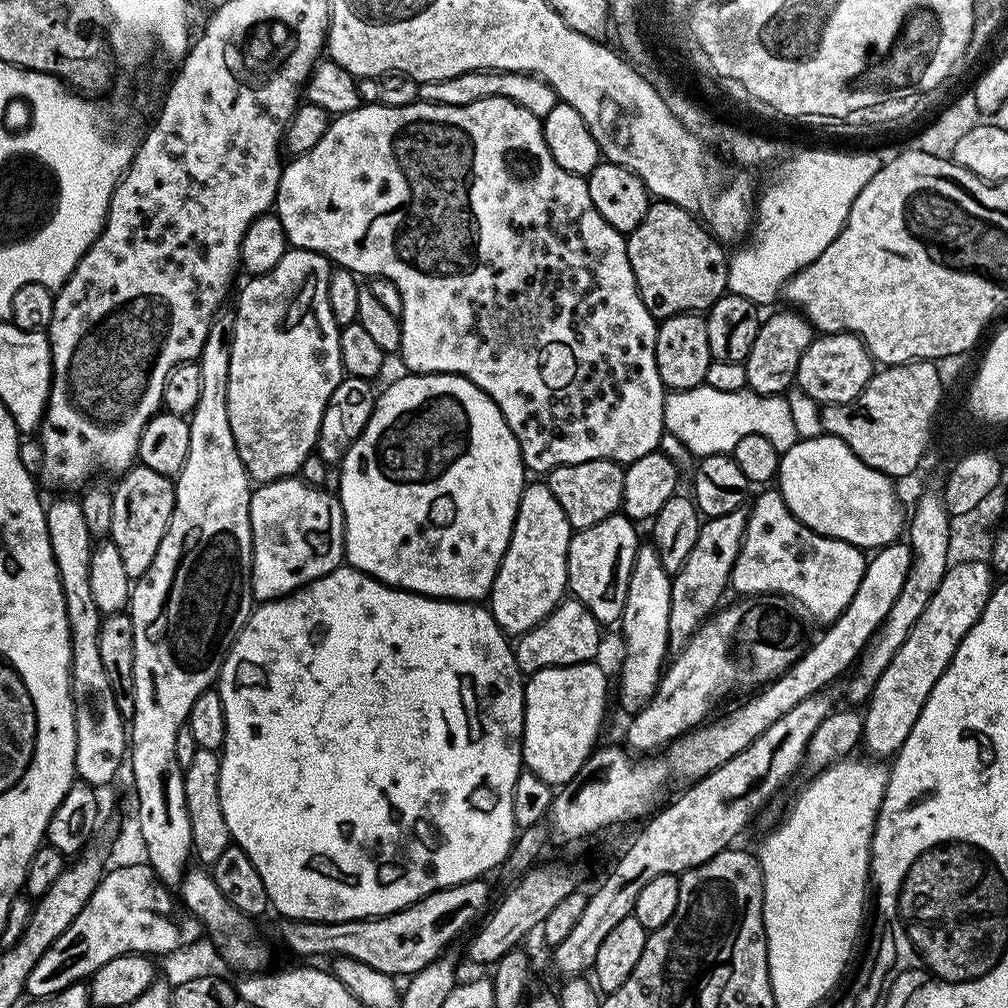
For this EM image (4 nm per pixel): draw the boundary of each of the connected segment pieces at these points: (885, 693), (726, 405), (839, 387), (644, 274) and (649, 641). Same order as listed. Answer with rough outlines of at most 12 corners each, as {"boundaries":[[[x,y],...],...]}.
{"boundaries":[[[949,567],[863,709],[869,757],[900,751],[994,573]],[[703,384],[664,398],[665,431],[698,458],[748,434],[799,439],[787,397]],[[853,332],[817,335],[795,387],[821,406],[849,404],[874,371]],[[649,203],[627,233],[652,317],[707,313],[728,257],[693,213]],[[636,549],[618,628],[620,704],[650,702],[666,671],[672,576]]]}

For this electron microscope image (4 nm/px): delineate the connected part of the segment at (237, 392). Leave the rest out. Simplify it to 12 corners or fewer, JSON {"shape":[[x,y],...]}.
{"shape":[[289,247],[234,307],[226,410],[257,485],[346,375],[333,265]]}

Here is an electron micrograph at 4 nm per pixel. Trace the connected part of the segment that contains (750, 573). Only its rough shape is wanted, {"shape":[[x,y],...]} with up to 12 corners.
{"shape":[[764,490],[732,567],[744,598],[797,600],[820,626],[868,560]]}

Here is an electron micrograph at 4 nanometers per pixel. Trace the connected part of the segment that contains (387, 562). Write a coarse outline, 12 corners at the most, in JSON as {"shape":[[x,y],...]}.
{"shape":[[404,374],[339,465],[347,563],[491,593],[526,487],[498,406]]}

